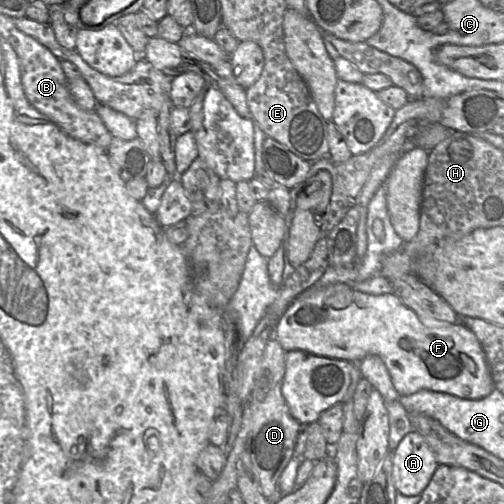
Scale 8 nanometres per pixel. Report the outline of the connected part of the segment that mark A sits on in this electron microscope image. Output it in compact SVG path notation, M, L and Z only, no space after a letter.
M416 430L407 433L393 452L393 482L397 493L421 495L438 465L423 436Z

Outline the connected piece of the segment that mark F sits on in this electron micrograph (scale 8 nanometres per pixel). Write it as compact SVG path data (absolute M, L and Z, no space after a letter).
M344 283L326 287L313 285L300 293L287 307L276 323L274 337L286 352L301 350L352 363L376 355L387 367L393 386L400 396L409 396L426 389L462 399L478 400L488 396L495 388L483 348L469 328L460 321L451 324L432 318L418 318L394 292L373 295Z

